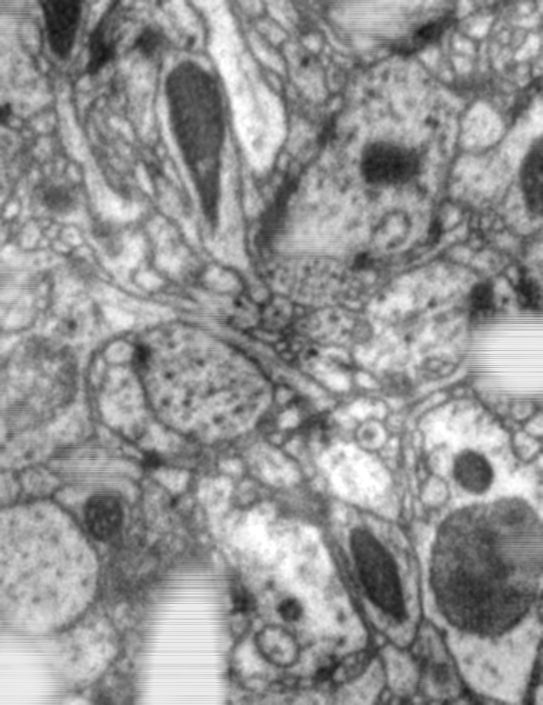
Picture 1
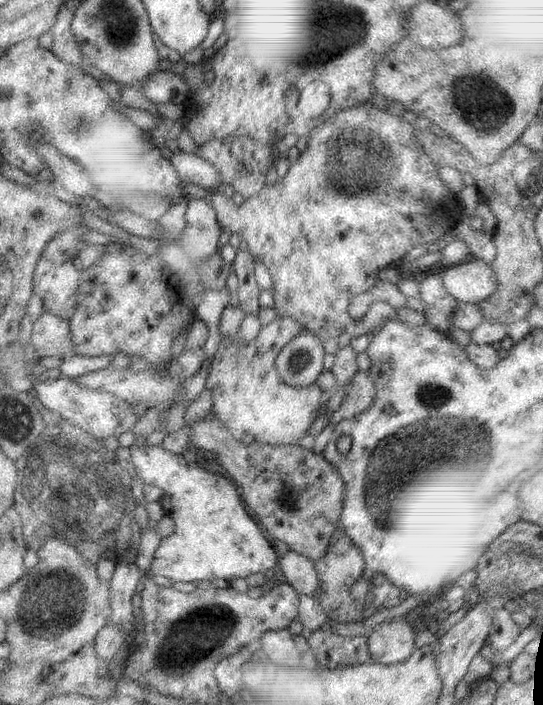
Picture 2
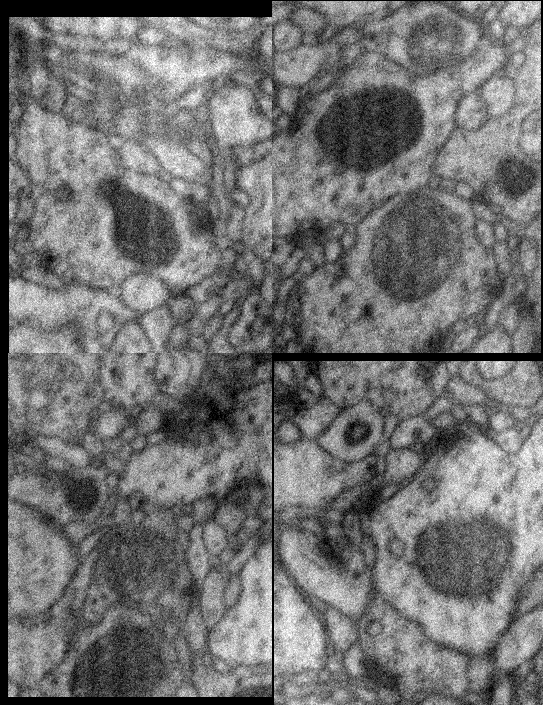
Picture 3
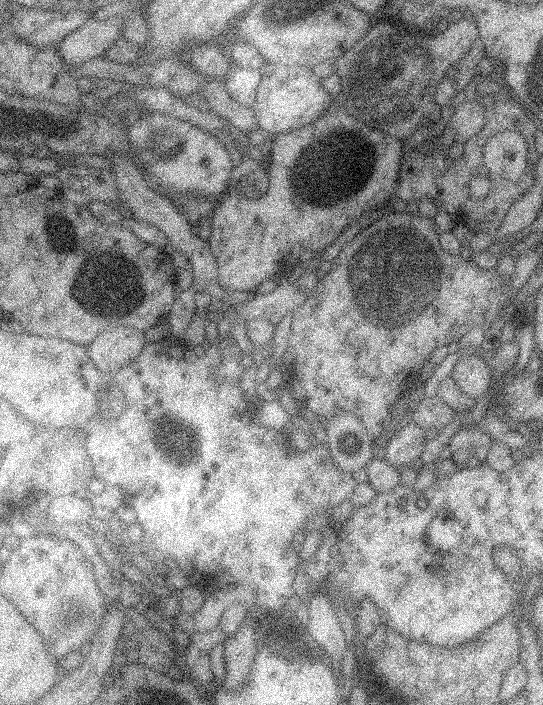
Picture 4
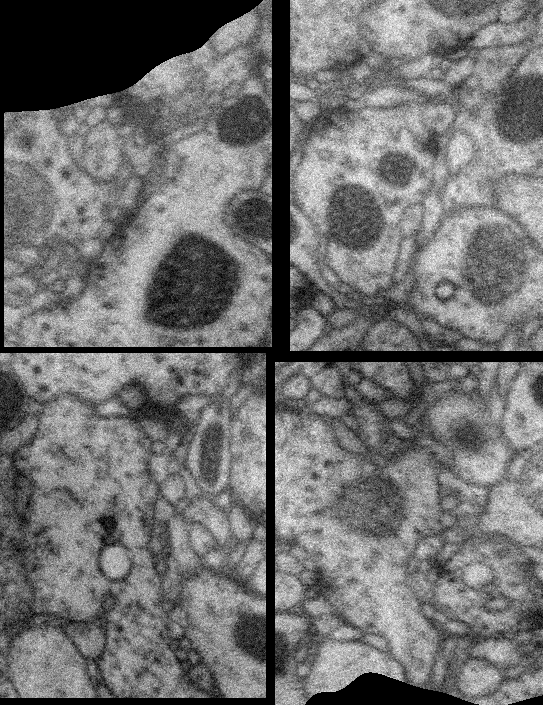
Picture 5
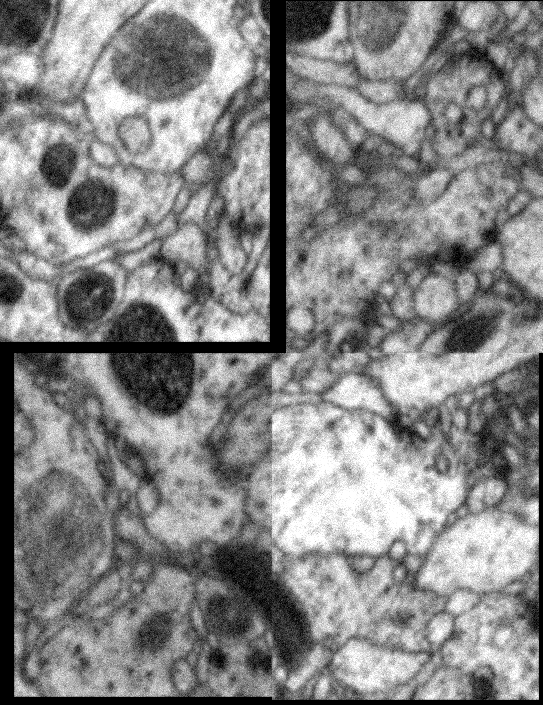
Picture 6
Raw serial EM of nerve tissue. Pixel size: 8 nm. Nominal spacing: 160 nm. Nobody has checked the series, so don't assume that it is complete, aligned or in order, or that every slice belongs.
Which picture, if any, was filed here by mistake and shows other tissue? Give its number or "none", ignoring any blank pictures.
none

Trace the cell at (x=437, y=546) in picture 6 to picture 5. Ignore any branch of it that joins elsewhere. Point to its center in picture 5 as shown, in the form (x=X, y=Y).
(x=51, y=674)

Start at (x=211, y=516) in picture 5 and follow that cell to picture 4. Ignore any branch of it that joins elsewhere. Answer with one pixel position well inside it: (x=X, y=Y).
(x=430, y=415)

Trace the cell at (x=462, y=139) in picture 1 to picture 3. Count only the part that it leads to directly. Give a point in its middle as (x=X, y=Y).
(x=498, y=93)

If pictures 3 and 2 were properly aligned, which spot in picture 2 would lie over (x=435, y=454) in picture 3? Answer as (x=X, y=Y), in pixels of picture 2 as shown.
(x=394, y=370)

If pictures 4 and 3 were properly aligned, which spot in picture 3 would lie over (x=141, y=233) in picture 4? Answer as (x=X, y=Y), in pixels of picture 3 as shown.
(x=186, y=190)

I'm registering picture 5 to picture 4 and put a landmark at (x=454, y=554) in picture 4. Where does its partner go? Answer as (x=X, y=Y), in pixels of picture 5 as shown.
(x=98, y=569)

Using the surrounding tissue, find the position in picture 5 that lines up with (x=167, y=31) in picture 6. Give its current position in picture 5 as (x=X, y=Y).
(x=515, y=272)

